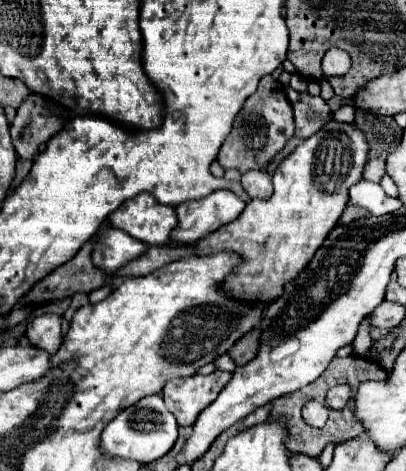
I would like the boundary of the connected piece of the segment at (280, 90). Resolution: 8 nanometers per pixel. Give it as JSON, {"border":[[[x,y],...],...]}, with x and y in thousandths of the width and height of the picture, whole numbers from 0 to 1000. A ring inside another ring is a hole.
{"border":[[[660,157],[640,170],[635,191],[606,212],[601,229],[581,246],[576,272],[537,323],[537,344],[552,361],[557,357],[581,357],[591,365],[635,361],[700,314],[700,306],[709,301],[709,293],[719,293],[719,285],[724,285],[724,255],[719,255],[719,225],[704,208],[704,191],[685,170],[675,170]]]}

